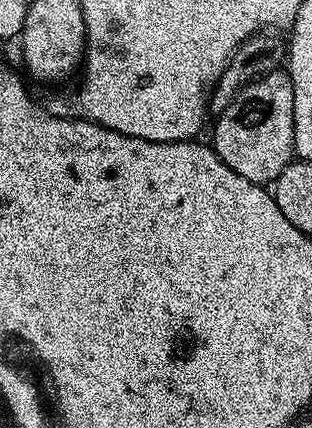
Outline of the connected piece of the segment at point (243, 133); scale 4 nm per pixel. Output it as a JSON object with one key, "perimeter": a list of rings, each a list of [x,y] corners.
{"perimeter":[[[273,71],[252,81],[215,118],[216,126],[212,129],[210,144],[220,156],[220,161],[230,167],[242,179],[250,179],[255,185],[271,186],[276,182],[288,163],[293,160],[296,144],[294,143],[294,87],[287,71]]]}

